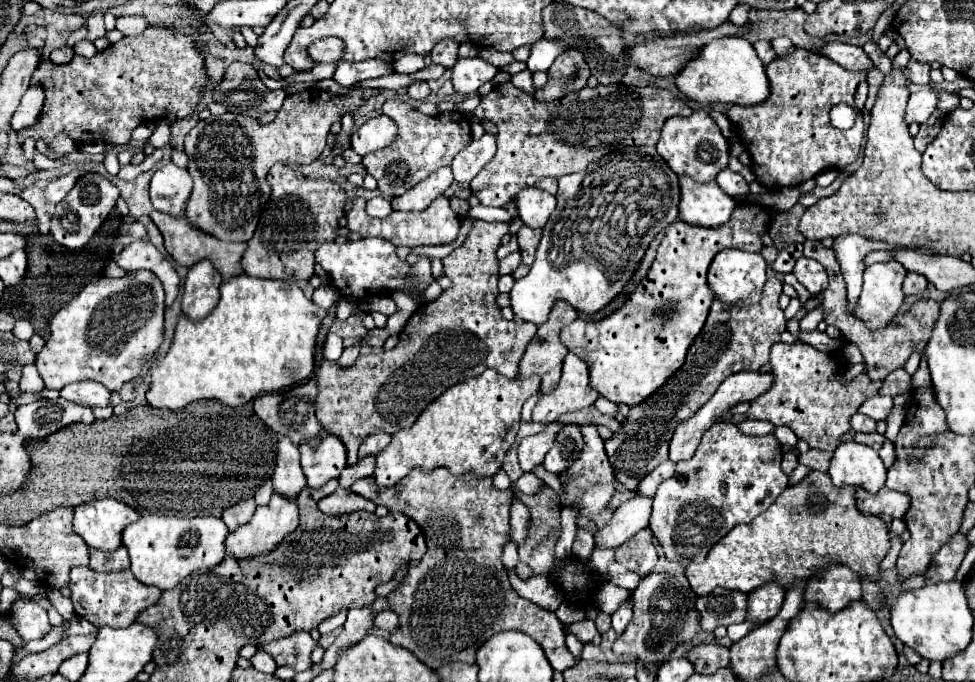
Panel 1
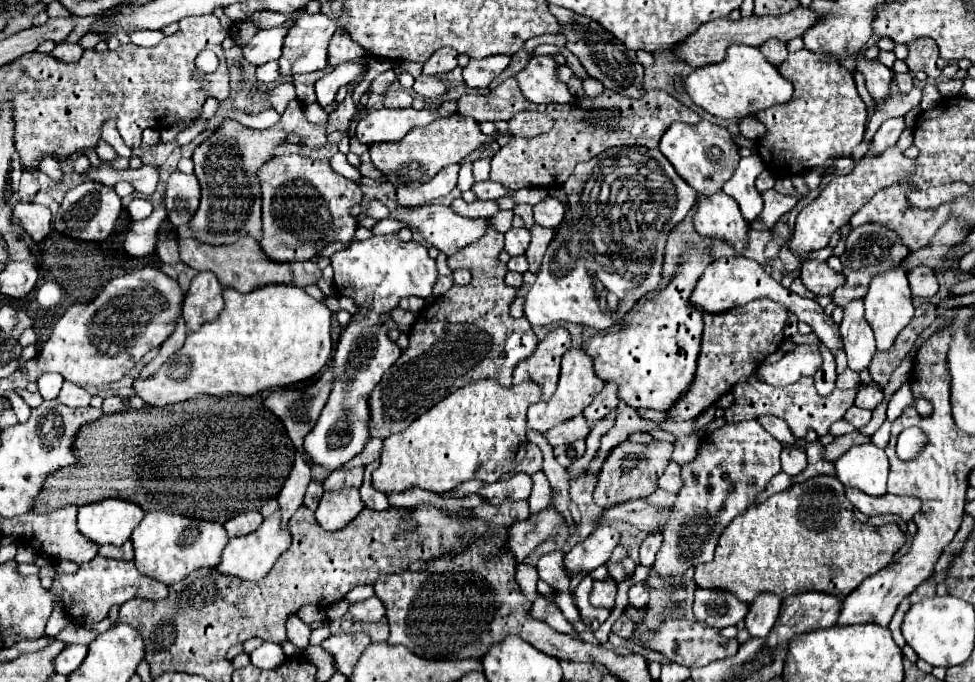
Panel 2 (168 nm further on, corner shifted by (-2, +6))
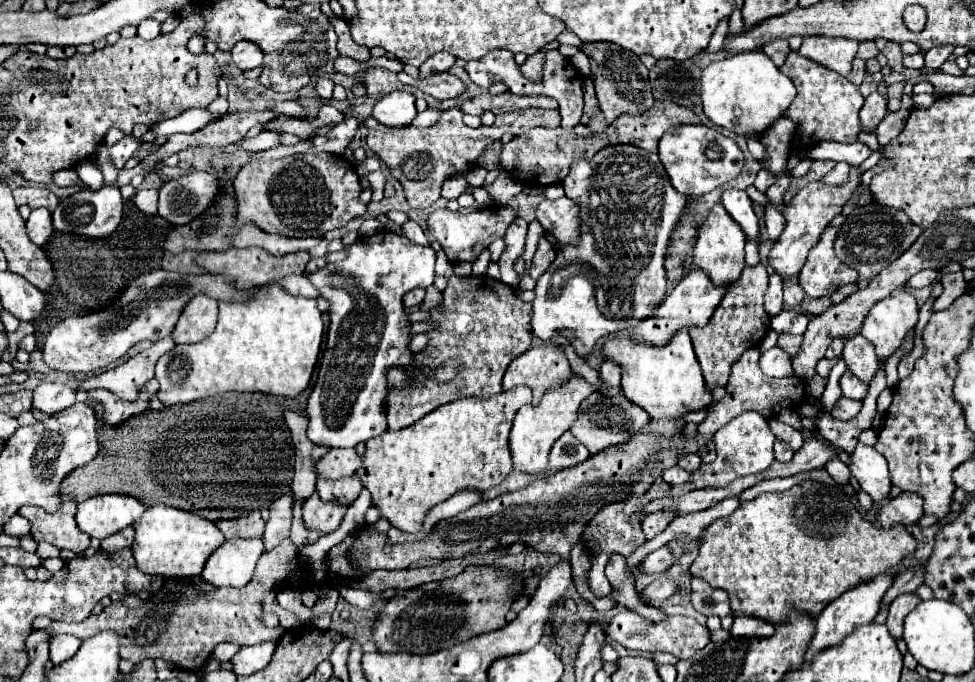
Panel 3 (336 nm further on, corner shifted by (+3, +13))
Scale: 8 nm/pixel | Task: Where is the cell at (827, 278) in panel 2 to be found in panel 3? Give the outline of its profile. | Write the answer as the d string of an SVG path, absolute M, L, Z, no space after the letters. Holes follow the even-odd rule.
M825 228L819 244L809 252L805 266L799 272L799 284L807 296L829 296L837 286L857 280L857 272L845 266L833 252L837 228Z

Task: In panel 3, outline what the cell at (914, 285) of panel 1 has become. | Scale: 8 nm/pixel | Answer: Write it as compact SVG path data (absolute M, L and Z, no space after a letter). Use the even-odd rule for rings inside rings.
M919 270L917 274L913 274L913 278L909 278L907 286L909 288L925 288L931 286L937 280L937 270Z

